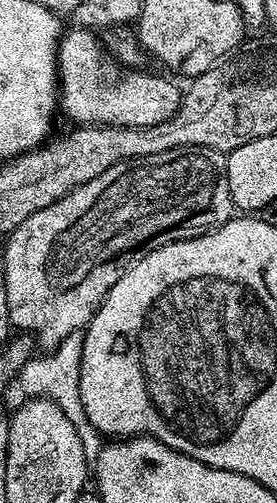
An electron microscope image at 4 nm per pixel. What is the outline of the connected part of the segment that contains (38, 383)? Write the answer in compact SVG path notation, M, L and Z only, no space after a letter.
M83 330L72 332L64 339L55 350L41 356L35 356L24 365L18 376L18 384L27 398L42 397L48 398L60 407L68 421L76 429L80 436L80 443L84 448L85 461L87 466L93 467L98 464L100 451L102 450L103 436L92 427L84 412L84 405L80 401L80 359L83 357Z

